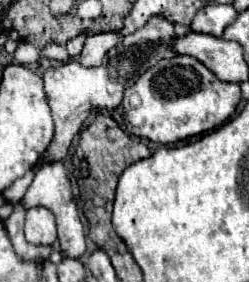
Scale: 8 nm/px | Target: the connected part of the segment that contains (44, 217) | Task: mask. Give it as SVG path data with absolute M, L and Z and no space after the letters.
M36 206L26 212L26 224L24 224L24 234L30 244L36 246L46 246L56 242L56 222L54 214L48 208Z

